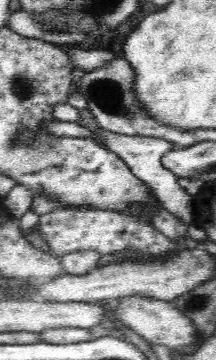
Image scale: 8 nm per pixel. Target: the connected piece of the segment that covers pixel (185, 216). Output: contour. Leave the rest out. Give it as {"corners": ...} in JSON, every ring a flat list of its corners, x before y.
{"corners":[[48,121,44,125,45,133,50,135,57,135,58,137,85,137,92,138,96,136,100,142,106,144,106,147,120,156,120,159,126,163,130,168,130,171,146,183,150,192,156,196,155,198,161,203,161,207,167,209,172,213,180,223,184,223,189,226,194,221,194,204,193,197,189,196,187,192,178,184,178,178,170,169,166,169,162,165,161,159,174,149,174,144,170,141,166,141,155,136,128,136,114,133,99,127,98,130,88,130,88,128,81,127,78,123,66,123,60,121]]}

